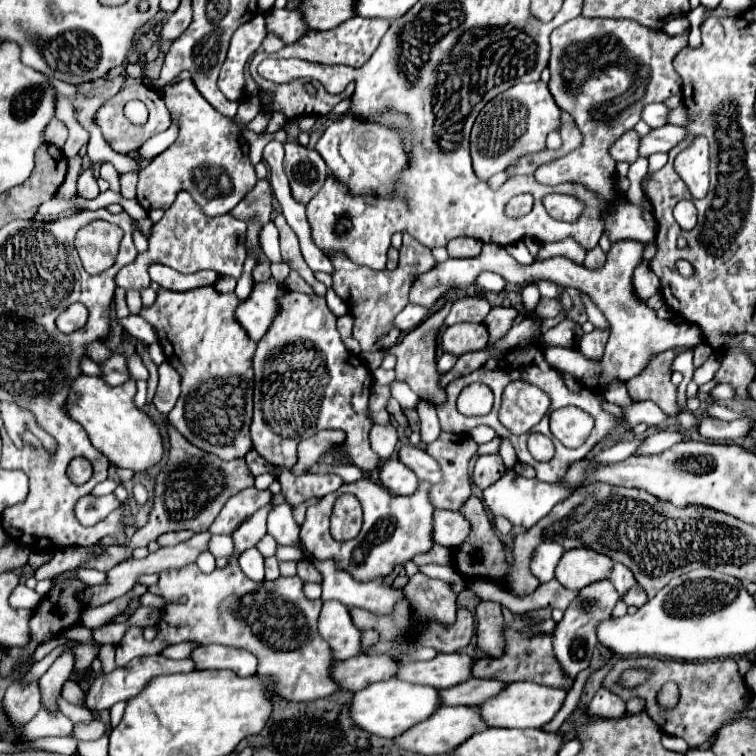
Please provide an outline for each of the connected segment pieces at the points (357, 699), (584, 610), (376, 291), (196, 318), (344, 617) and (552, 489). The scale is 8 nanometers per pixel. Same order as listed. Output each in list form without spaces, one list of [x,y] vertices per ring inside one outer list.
[[[392,678],[354,692],[348,710],[356,728],[380,738],[394,738],[412,728],[416,722],[422,722],[428,716],[432,716],[438,704],[440,704],[438,692],[432,686],[416,686]]]
[[[606,578],[606,580],[600,580],[584,590],[578,590],[576,598],[572,600],[572,606],[568,606],[568,610],[564,612],[564,618],[556,624],[556,628],[552,630],[552,648],[554,648],[554,654],[556,654],[556,660],[560,662],[560,666],[564,666],[564,672],[576,680],[578,672],[586,670],[590,666],[590,660],[592,660],[592,654],[594,654],[594,646],[598,644],[596,642],[596,632],[594,632],[594,626],[602,620],[608,620],[614,604],[618,602],[618,592],[616,588],[612,586],[612,582]]]
[[[404,234],[404,248],[400,248],[400,262],[396,270],[382,270],[376,272],[368,266],[354,266],[352,260],[346,254],[340,252],[326,252],[330,258],[334,272],[334,290],[336,294],[348,304],[348,314],[354,318],[354,338],[360,342],[362,352],[378,352],[378,350],[390,350],[400,336],[400,330],[394,326],[394,316],[404,310],[408,304],[408,292],[412,288],[412,282],[432,270],[436,266],[436,260],[430,252],[430,248],[422,246],[418,240],[414,240],[410,234]]]
[[[212,286],[188,292],[158,288],[156,302],[142,306],[138,314],[156,330],[166,360],[182,376],[182,394],[168,420],[190,444],[222,460],[242,458],[252,448],[252,356],[256,342],[244,334],[246,330],[234,318],[238,304],[236,294],[220,294]]]
[[[324,602],[318,618],[320,636],[332,648],[336,660],[346,660],[362,654],[360,636],[362,632],[354,626],[350,612],[340,602]]]
[[[506,440],[500,446],[500,456],[506,460],[506,474],[490,488],[484,490],[484,502],[488,504],[488,508],[492,510],[492,514],[496,516],[504,516],[508,518],[514,526],[520,526],[524,530],[528,530],[530,526],[534,526],[540,518],[544,518],[554,504],[558,504],[560,500],[566,500],[572,492],[568,490],[568,486],[560,486],[560,484],[538,484],[538,480],[528,480],[524,476],[518,476],[514,472],[516,466],[516,452],[512,448],[512,444]]]

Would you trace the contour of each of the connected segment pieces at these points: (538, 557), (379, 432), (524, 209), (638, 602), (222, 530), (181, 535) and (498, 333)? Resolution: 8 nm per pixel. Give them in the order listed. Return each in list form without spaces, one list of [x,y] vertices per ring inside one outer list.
[[[542,542],[540,546],[536,546],[532,560],[530,560],[532,576],[536,576],[540,582],[552,580],[556,564],[562,558],[562,552],[564,548],[558,542]]]
[[[374,424],[372,434],[370,434],[370,440],[372,440],[372,450],[376,450],[376,454],[382,460],[390,458],[392,452],[394,452],[394,448],[396,448],[396,442],[398,442],[396,426],[394,424],[386,424],[386,426]]]
[[[520,194],[520,196],[514,196],[508,206],[506,206],[506,214],[508,216],[524,216],[532,210],[532,204],[534,204],[534,198],[532,194]]]
[[[636,584],[632,590],[628,590],[628,594],[624,596],[624,602],[626,602],[628,606],[640,608],[640,606],[644,606],[644,602],[648,602],[648,596],[646,596],[646,592],[642,590],[642,586]]]
[[[248,488],[232,496],[218,518],[212,522],[208,528],[210,534],[232,534],[244,520],[248,520],[258,508],[268,504],[272,500],[270,490],[258,490],[258,488]]]
[[[184,530],[184,532],[168,532],[168,534],[162,534],[156,542],[158,542],[160,546],[172,546],[172,544],[180,544],[180,542],[188,540],[192,534],[194,534],[194,532],[190,532],[190,530]]]
[[[508,308],[508,310],[492,310],[488,314],[488,318],[484,320],[484,324],[488,326],[488,332],[490,332],[490,342],[496,342],[498,338],[502,338],[506,334],[506,330],[512,326],[512,320],[516,318],[516,310],[514,308]]]

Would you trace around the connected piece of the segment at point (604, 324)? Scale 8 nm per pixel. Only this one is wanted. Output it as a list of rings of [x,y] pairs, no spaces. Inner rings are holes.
[[[582,294],[582,302],[584,302],[584,306],[586,306],[586,312],[588,312],[588,320],[594,324],[594,328],[600,328],[600,330],[610,330],[610,324],[608,324],[608,320],[604,318],[604,314],[594,306],[594,302],[586,296],[586,294]]]

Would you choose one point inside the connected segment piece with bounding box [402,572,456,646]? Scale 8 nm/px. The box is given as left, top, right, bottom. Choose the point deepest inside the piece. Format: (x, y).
(432, 600)

